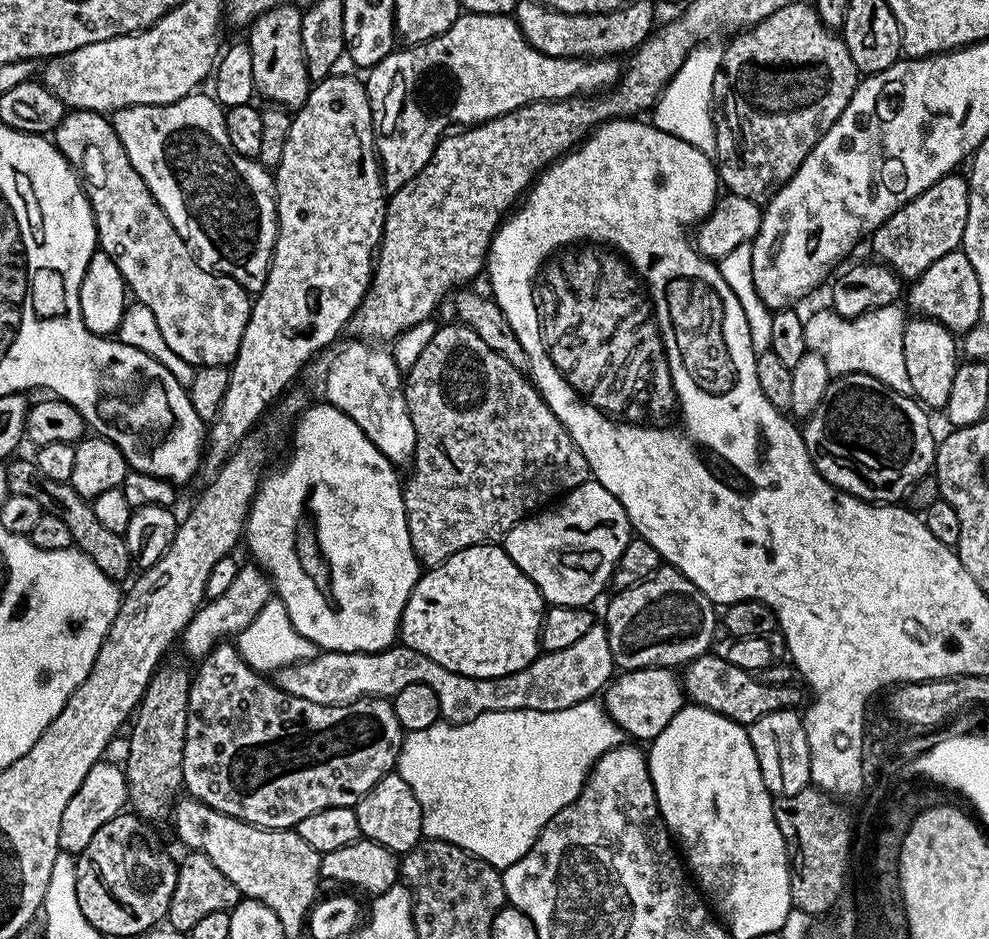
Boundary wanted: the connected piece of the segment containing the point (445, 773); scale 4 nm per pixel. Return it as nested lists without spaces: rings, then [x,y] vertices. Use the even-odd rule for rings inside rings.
[[[595,699],[583,700],[566,710],[554,710],[543,712],[542,710],[510,710],[509,712],[487,712],[478,718],[474,718],[465,724],[449,724],[438,722],[426,730],[409,732],[405,735],[404,745],[400,748],[400,757],[396,759],[396,768],[400,776],[406,778],[410,790],[414,790],[414,798],[422,806],[422,826],[424,836],[430,840],[445,840],[454,846],[462,846],[470,854],[482,858],[490,866],[498,869],[509,868],[514,862],[518,862],[534,846],[538,834],[562,810],[567,804],[573,804],[578,794],[584,789],[584,781],[587,780],[589,772],[592,771],[596,760],[602,754],[606,754],[611,748],[621,747],[622,733],[617,724],[608,717],[603,703]]]

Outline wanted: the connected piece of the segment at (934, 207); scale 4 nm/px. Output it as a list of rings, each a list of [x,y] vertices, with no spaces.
[[[949,174],[943,176],[934,186],[930,186],[922,194],[918,194],[910,202],[906,202],[897,212],[890,214],[882,226],[871,233],[872,248],[876,251],[875,259],[883,262],[900,277],[901,281],[917,280],[938,258],[957,251],[964,243],[966,230],[966,210],[968,209],[968,181],[963,175]]]

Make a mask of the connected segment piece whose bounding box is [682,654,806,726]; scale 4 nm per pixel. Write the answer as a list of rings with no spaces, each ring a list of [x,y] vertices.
[[[705,654],[696,660],[691,660],[683,669],[684,674],[682,672],[685,697],[695,707],[714,710],[718,714],[730,718],[736,724],[747,726],[758,722],[758,718],[762,718],[762,714],[770,714],[779,708],[796,710],[805,703],[805,693],[803,691],[800,693],[796,689],[795,683],[763,684],[759,675],[734,666],[734,662],[730,662],[727,655],[712,655]]]

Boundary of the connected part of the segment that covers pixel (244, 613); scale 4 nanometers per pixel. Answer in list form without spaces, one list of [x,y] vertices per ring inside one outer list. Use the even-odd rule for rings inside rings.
[[[245,563],[238,570],[238,578],[234,578],[234,583],[222,594],[222,598],[214,598],[201,604],[200,608],[194,614],[194,618],[184,628],[182,645],[184,652],[188,656],[193,656],[196,662],[199,662],[216,647],[217,644],[235,637],[266,606],[268,600],[273,599],[274,589],[271,580],[268,579],[263,568],[255,563]]]

